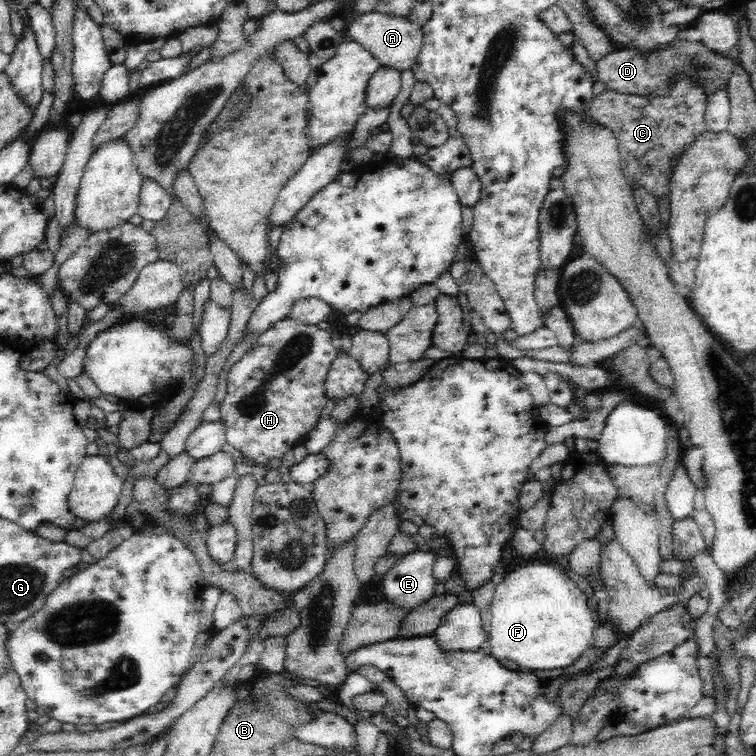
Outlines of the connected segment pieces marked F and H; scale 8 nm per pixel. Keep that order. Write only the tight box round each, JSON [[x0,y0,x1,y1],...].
[[482,564,596,670],[220,318,342,467]]

